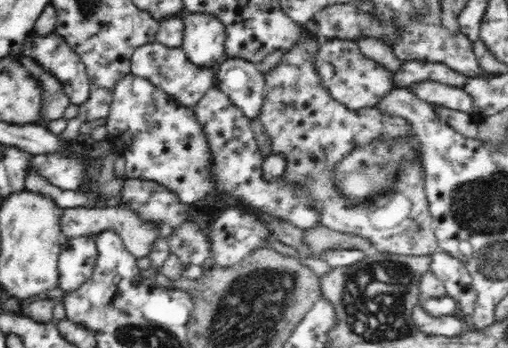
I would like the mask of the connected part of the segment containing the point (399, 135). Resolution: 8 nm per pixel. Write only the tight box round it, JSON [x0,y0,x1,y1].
[256,36,438,256]

